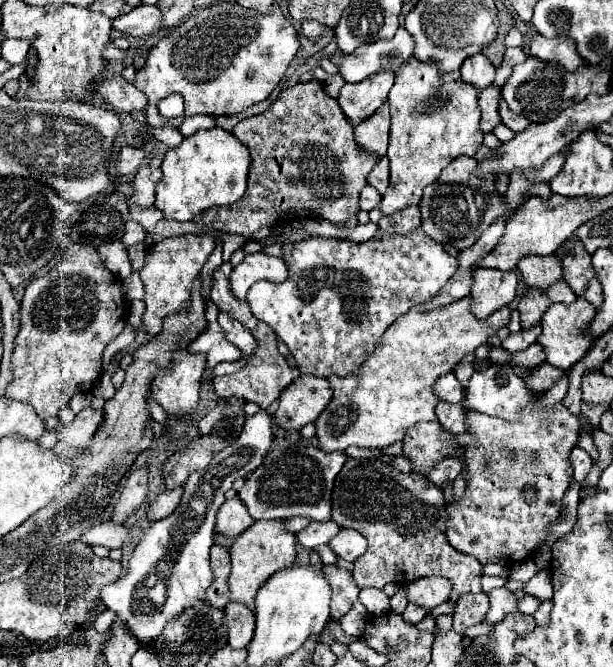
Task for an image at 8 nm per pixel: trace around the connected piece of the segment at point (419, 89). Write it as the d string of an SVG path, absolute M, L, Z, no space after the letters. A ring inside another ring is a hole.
M416 57L402 63L388 95L392 115L388 143L390 185L382 195L382 215L392 217L404 207L420 205L424 187L434 183L450 161L460 155L476 155L484 141L478 95L480 91L464 83L458 71L438 73L434 63L422 63Z

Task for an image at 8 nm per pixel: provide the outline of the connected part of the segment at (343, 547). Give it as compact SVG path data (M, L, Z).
M340 529L338 535L328 545L338 557L346 561L356 561L360 555L366 553L366 547L368 547L366 537L356 529Z

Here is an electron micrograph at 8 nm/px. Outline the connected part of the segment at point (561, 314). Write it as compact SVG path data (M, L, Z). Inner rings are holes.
M576 299L570 305L564 303L556 303L550 305L542 317L542 333L538 335L538 343L544 347L546 353L546 361L558 369L570 369L574 363L578 363L586 351L592 347L592 341L586 341L586 337L578 337L578 329L582 329L582 325L586 325L586 321L590 321L590 317L594 317L596 307L592 303L588 303L586 299Z

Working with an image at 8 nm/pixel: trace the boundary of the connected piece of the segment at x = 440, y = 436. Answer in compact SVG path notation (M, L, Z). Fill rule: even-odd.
M436 421L410 427L402 443L404 455L412 459L416 473L424 473L444 457L456 457L454 435L446 433Z

